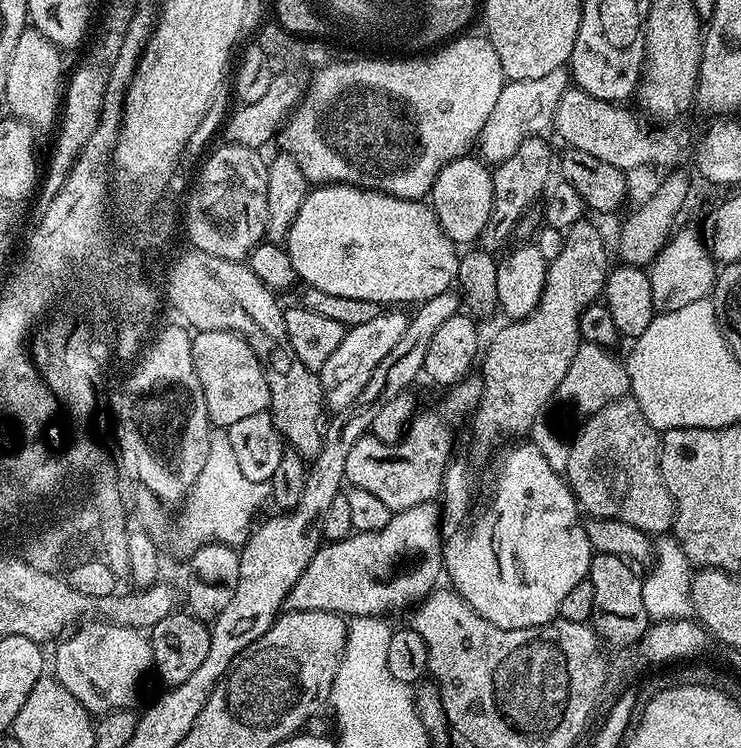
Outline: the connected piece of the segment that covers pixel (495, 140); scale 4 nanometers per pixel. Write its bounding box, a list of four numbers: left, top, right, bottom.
[478,67,570,166]

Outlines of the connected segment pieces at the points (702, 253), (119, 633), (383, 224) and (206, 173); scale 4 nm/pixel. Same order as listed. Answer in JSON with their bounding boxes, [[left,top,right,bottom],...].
[[647,227,718,313],[54,618,152,717],[286,184,460,306],[182,142,268,261]]

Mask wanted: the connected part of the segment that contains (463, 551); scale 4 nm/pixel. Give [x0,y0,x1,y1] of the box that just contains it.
[442,442,594,630]

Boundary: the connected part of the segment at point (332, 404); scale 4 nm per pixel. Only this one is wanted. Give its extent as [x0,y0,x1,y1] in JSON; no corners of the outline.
[318,310,409,410]

